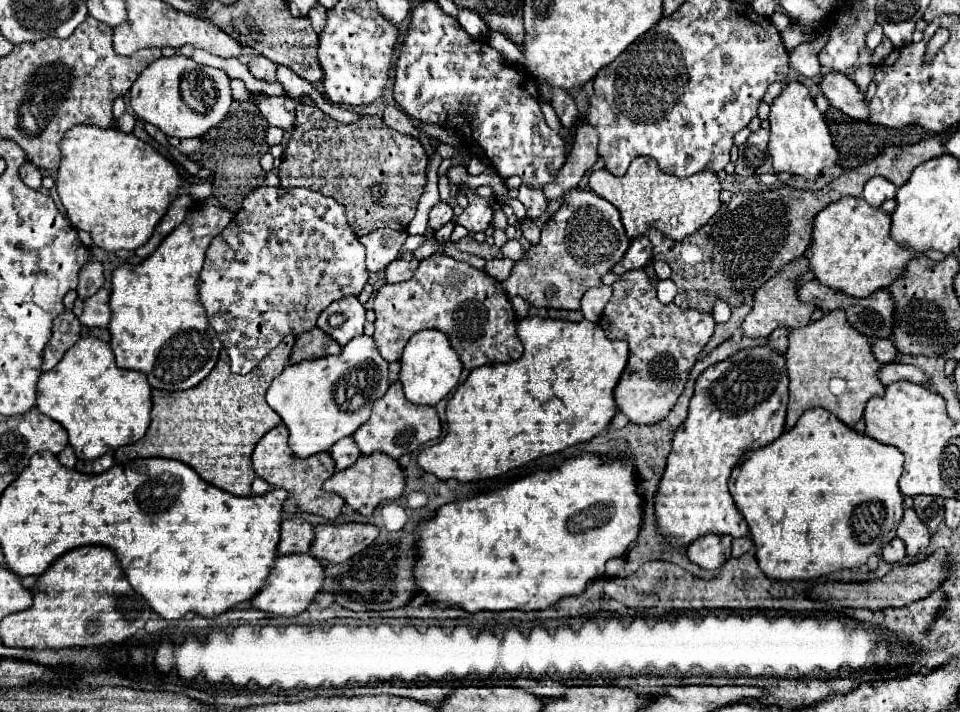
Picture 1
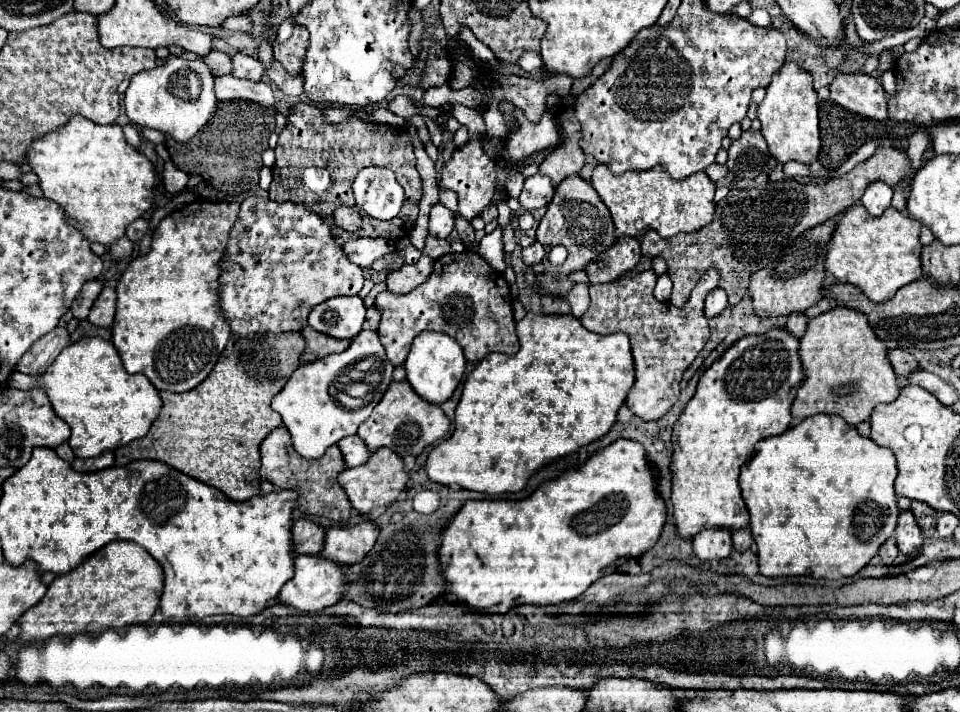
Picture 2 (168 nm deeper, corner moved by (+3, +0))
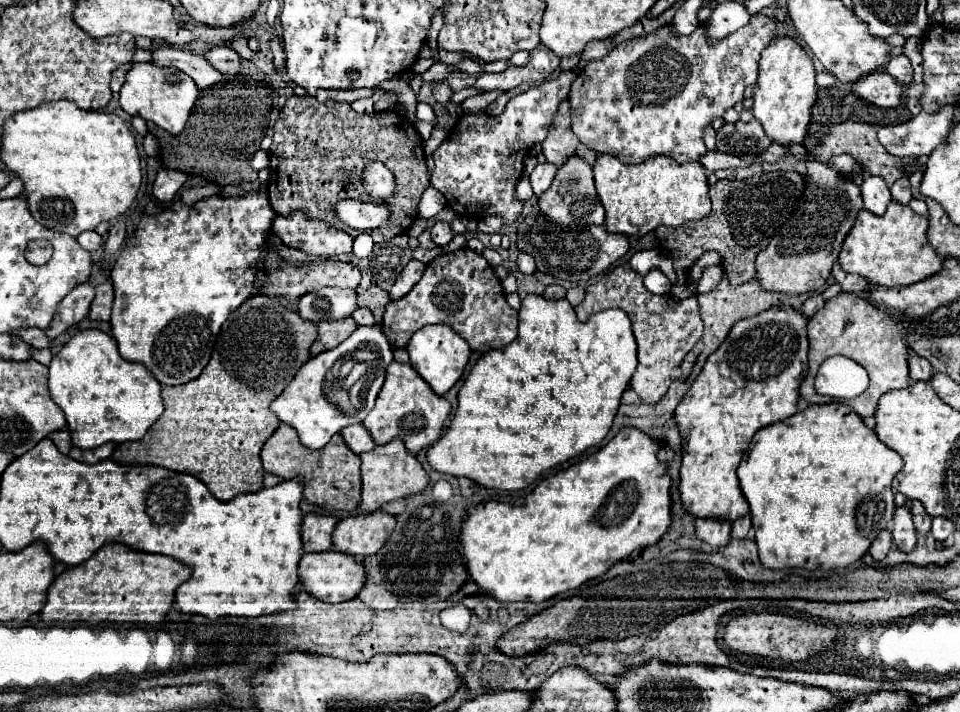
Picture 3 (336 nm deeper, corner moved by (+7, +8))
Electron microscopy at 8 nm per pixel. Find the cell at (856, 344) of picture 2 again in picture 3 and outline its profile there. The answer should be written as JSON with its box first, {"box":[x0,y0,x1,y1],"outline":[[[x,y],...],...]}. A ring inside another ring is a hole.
{"box":[800,293,908,417],"outline":[[[840,293],[834,299],[826,301],[826,305],[808,319],[808,339],[810,339],[810,349],[808,349],[808,375],[802,381],[800,387],[800,397],[806,403],[830,403],[838,401],[832,397],[818,395],[814,391],[814,377],[818,373],[818,367],[824,359],[832,355],[844,355],[854,359],[858,365],[862,365],[868,375],[870,375],[870,385],[868,389],[854,397],[844,401],[848,407],[852,407],[860,417],[870,417],[876,411],[876,403],[880,395],[892,391],[892,389],[904,389],[908,387],[908,363],[906,363],[906,331],[898,327],[898,323],[890,317],[888,311],[874,307],[868,299],[862,299],[854,293]]]}

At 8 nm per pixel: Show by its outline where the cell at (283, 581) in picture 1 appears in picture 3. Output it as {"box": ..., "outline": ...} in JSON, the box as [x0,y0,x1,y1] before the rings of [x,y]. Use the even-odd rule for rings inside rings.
{"box":[298,551,366,603],"outline":[[[338,551],[304,553],[298,563],[298,575],[300,575],[300,585],[304,587],[306,593],[310,593],[312,597],[316,597],[320,601],[328,601],[328,603],[340,603],[340,601],[354,599],[366,581],[362,563],[356,561],[354,557],[350,557],[346,553],[338,553]]]}

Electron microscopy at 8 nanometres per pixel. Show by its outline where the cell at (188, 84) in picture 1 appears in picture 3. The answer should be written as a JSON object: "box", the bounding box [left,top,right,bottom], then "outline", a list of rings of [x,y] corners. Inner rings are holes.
{"box":[120,63,200,135],"outline":[[[134,63],[126,73],[126,83],[120,89],[120,107],[132,117],[138,115],[144,121],[156,123],[168,133],[178,135],[184,129],[198,97],[200,89],[192,79],[188,79],[186,73],[174,67],[158,67],[154,63]]]}

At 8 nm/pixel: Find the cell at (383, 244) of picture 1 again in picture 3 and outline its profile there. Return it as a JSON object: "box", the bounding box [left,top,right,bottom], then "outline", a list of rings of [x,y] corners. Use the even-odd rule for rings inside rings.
{"box":[274,213,354,257],"outline":[[[302,213],[290,217],[276,217],[274,227],[276,235],[290,247],[298,247],[312,255],[336,257],[352,251],[354,239],[334,227],[328,227],[320,221],[310,221]]]}

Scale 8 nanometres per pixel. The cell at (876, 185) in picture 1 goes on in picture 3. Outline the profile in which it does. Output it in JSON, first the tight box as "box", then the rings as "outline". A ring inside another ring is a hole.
{"box":[860,175,892,215],"outline":[[[868,175],[864,179],[864,183],[860,185],[860,191],[862,191],[864,209],[868,209],[874,215],[882,215],[886,211],[888,203],[892,201],[892,195],[890,195],[886,181],[872,177],[872,175]]]}

